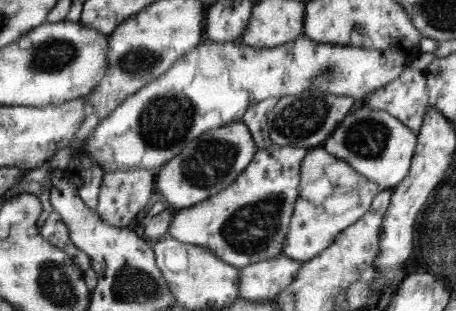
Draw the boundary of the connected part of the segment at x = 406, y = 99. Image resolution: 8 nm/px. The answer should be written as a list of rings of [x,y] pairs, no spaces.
[[[406,66],[397,80],[378,88],[369,95],[365,104],[368,104],[367,106],[370,109],[383,109],[388,113],[392,113],[394,117],[404,121],[409,128],[413,129],[413,132],[418,134],[418,130],[423,124],[425,111],[430,106],[426,81],[427,78],[425,78],[424,72]]]

